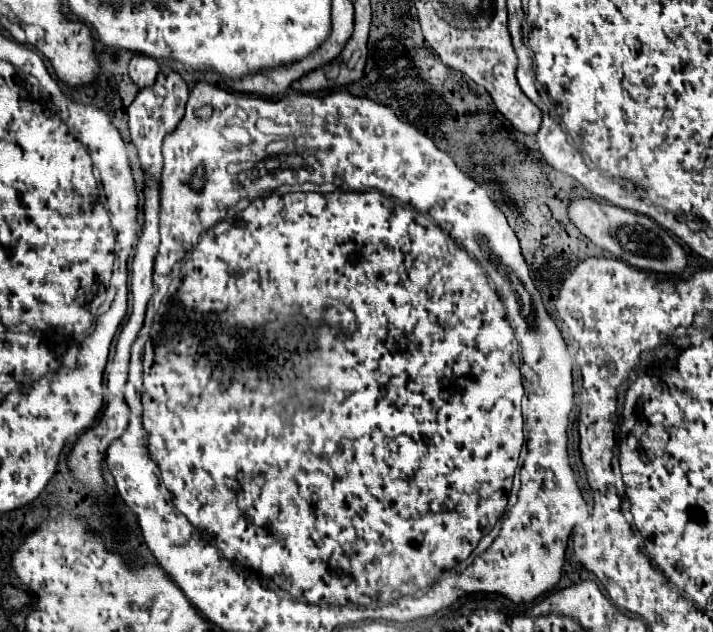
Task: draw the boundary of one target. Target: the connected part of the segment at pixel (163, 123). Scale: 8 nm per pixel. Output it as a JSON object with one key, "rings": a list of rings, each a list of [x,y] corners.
{"rings":[[[161,66],[155,84],[147,86],[147,88],[141,88],[139,94],[135,96],[133,104],[127,110],[129,112],[131,138],[133,138],[133,144],[137,146],[143,172],[147,172],[153,178],[161,176],[161,168],[163,168],[163,156],[161,156],[163,138],[165,138],[167,132],[173,132],[175,126],[179,124],[179,120],[183,118],[187,96],[189,96],[189,90],[187,90],[185,80],[181,78],[181,74],[177,74],[169,66]]]}

